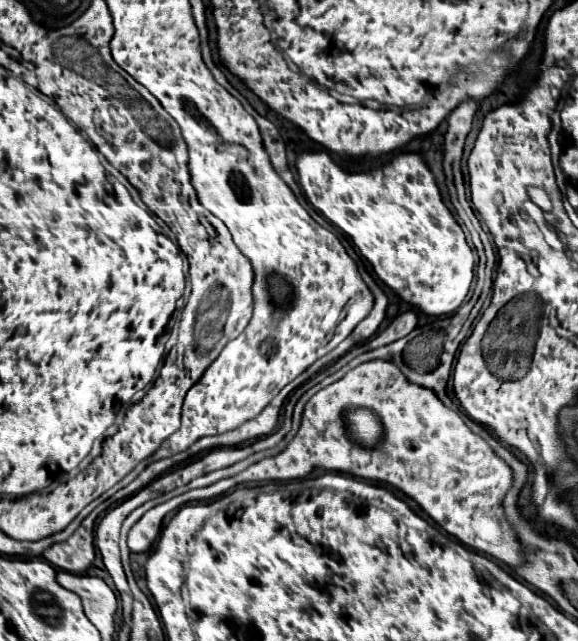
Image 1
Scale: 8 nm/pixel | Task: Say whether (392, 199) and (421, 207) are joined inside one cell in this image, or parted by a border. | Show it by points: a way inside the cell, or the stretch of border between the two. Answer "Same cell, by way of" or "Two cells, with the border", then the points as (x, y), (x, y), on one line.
Same cell, by way of (412, 205), (420, 210)

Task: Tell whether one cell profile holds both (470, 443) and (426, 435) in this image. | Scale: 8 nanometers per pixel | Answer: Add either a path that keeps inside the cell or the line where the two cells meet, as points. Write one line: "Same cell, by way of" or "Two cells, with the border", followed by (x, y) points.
Same cell, by way of (438, 423)

